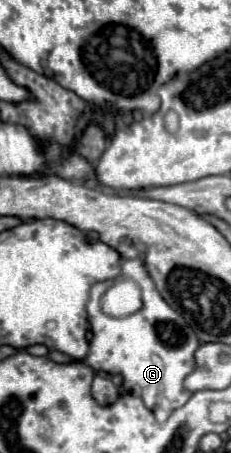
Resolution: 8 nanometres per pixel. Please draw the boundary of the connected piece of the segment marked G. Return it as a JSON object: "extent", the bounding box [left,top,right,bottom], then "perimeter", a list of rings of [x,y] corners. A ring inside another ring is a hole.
{"extent":[85,254,201,422],"perimeter":[[[139,254],[137,258],[131,258],[131,260],[127,260],[127,262],[123,262],[123,266],[121,266],[121,276],[119,276],[117,280],[113,280],[113,282],[103,282],[103,284],[95,284],[95,286],[93,286],[93,290],[91,290],[91,302],[87,304],[87,312],[89,312],[89,324],[91,324],[93,338],[91,338],[91,348],[89,348],[89,356],[85,358],[85,362],[87,362],[91,368],[95,368],[95,371],[97,372],[105,371],[109,372],[109,374],[121,374],[121,376],[123,376],[123,390],[125,390],[125,392],[129,392],[129,394],[135,394],[135,396],[143,398],[145,406],[147,406],[147,408],[155,414],[155,418],[157,418],[159,422],[165,422],[165,420],[167,420],[167,416],[169,416],[175,408],[183,406],[183,404],[191,398],[191,392],[183,386],[183,380],[185,380],[185,376],[187,376],[187,374],[191,374],[191,372],[195,370],[195,350],[201,346],[201,344],[199,344],[199,338],[197,338],[197,334],[191,330],[191,326],[185,322],[185,318],[183,318],[179,312],[175,312],[171,306],[167,306],[167,302],[163,300],[163,296],[157,292],[157,288],[155,288],[153,280],[151,280],[151,276],[149,276],[149,272],[147,272],[147,268],[145,268],[145,256],[143,256],[143,254]],[[121,278],[129,278],[129,280],[133,280],[133,282],[141,288],[143,308],[141,308],[141,310],[137,310],[135,314],[125,316],[125,318],[111,318],[111,316],[107,316],[107,314],[101,310],[101,300],[99,300],[99,296],[103,296],[103,292],[105,292],[107,288],[111,288],[111,286],[113,286],[117,280],[121,280]]]}

